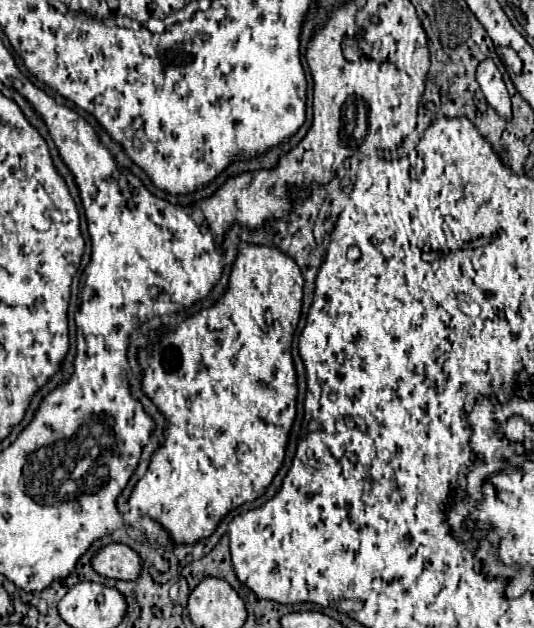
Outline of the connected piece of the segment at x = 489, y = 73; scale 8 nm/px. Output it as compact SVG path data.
M486 59L484 63L480 63L478 71L476 71L480 89L486 97L486 101L496 109L498 115L504 115L508 119L508 115L512 115L510 111L510 95L506 91L506 85L502 81L502 73L498 71L498 67L494 65L492 59Z

